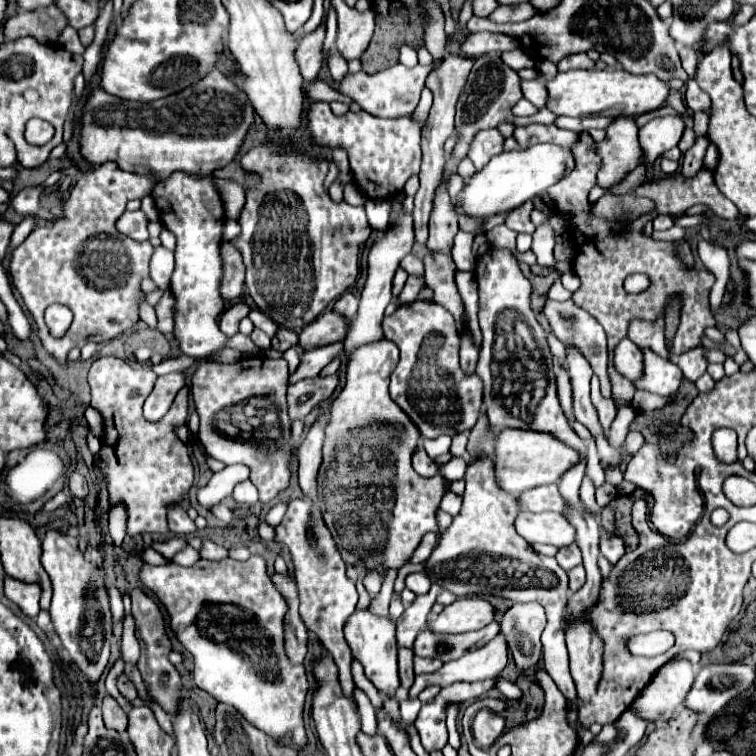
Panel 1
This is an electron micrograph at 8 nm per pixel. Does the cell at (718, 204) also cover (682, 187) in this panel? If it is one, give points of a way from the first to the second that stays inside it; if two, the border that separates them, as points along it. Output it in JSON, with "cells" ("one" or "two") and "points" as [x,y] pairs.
{"cells":"one","points":[[716,202],[695,200]]}

